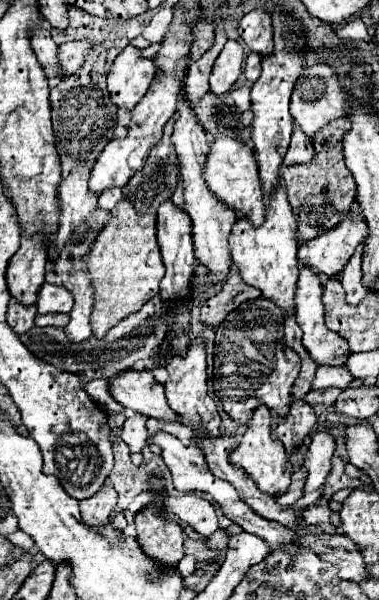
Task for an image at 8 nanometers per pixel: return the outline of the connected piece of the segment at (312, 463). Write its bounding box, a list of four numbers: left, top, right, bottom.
[305,429,335,491]

